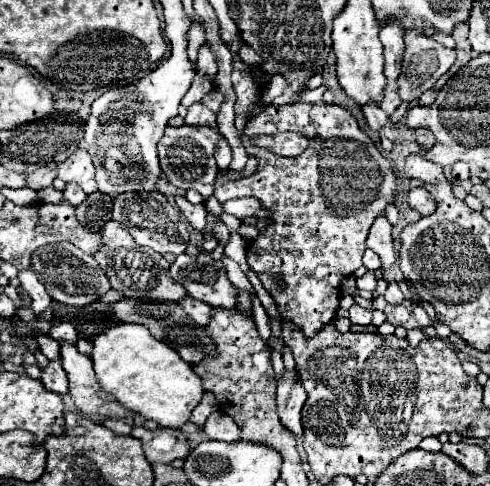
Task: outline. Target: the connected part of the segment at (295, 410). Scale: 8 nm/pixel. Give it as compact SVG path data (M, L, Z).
M285 372L283 378L277 382L277 410L279 410L279 420L295 438L303 436L303 426L301 426L301 408L303 402L307 400L307 394L303 386L299 384L299 378L295 372Z

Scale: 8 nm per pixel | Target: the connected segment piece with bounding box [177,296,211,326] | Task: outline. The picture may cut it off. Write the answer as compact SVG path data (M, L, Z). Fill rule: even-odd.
M187 296L187 298L179 300L177 304L179 304L179 306L187 312L187 316L189 316L191 320L195 320L199 326L207 326L207 324L209 324L209 318L211 318L211 306L207 306L205 302L199 302L199 300Z

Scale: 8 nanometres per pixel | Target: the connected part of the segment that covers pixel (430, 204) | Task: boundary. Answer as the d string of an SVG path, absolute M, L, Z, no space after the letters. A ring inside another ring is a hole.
M411 188L407 192L407 204L409 204L409 208L415 208L421 216L435 212L435 200L431 198L431 194L425 188Z

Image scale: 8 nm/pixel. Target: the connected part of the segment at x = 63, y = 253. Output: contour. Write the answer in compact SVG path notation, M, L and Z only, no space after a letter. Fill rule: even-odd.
M71 242L45 244L39 250L35 250L35 254L31 256L31 270L45 284L47 294L53 300L57 300L61 304L69 304L69 306L87 306L97 296L105 294L111 288L105 272L99 268L95 258L85 254L83 250L79 250Z

